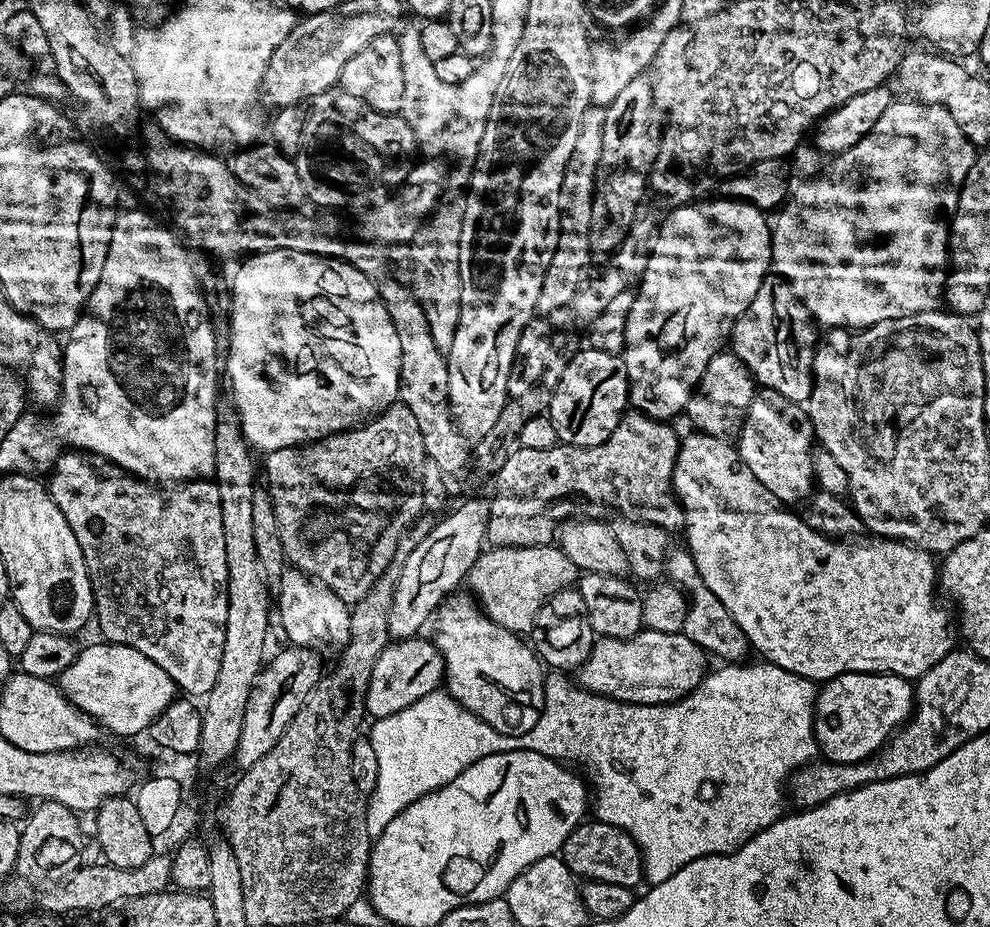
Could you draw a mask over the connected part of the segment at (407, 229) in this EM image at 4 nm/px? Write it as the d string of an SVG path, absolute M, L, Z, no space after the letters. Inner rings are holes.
M428 158L423 162L425 164L413 163L408 169L408 179L400 185L395 194L389 195L381 204L373 204L359 213L360 221L356 224L355 232L359 239L385 246L411 245L416 231L441 203L440 195L444 192L444 168L440 165L443 163L436 158Z

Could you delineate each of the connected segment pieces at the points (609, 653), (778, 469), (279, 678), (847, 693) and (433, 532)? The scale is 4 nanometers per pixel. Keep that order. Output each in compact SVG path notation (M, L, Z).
M644 628L628 640L597 639L593 643L592 652L586 658L586 662L578 669L578 675L580 675L578 684L588 692L599 696L609 696L622 701L623 704L672 704L684 696L689 696L704 681L706 675L704 660L706 661L704 649L690 642L690 638L683 632L662 634L658 630Z
M760 388L744 415L738 451L750 474L754 474L754 478L758 478L758 482L762 482L762 486L785 506L799 505L814 491L812 444L814 448L814 433L807 411L774 390Z
M308 646L287 647L261 667L250 696L246 698L246 712L242 714L242 734L238 734L238 746L234 753L237 769L254 766L258 758L266 758L266 754L274 750L278 738L282 738L286 726L290 726L294 714L302 710L302 702L320 681L322 669L319 658L312 653L315 651Z
M844 672L817 691L812 725L816 747L825 761L857 764L875 756L897 728L904 727L914 707L914 684L889 672Z
M464 500L449 516L441 515L435 521L430 530L430 534L426 534L426 538L422 538L422 542L418 542L418 546L414 546L414 550L410 554L410 558L406 558L406 562L400 571L400 577L396 583L394 590L394 598L390 606L390 614L388 615L388 634L389 637L396 640L406 640L417 635L416 632L424 623L433 619L434 613L449 595L457 591L456 588L465 583L468 579L468 572L474 566L474 562L480 557L482 549L486 544L488 535L488 519L490 518L490 503L485 500Z

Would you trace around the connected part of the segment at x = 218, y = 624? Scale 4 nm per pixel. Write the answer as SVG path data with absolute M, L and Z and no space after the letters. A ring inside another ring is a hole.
M83 450L61 451L48 478L46 487L54 506L62 510L78 546L82 546L96 603L94 624L100 627L101 637L107 643L125 644L146 654L170 674L181 693L207 697L222 662L228 609L226 538L222 534L218 486L208 478L179 486L157 486Z

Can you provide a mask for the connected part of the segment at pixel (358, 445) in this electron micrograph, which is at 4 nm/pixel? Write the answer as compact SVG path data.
M399 402L392 404L386 411L372 417L371 420L348 429L347 432L335 432L333 436L314 440L310 444L297 444L295 448L283 448L267 453L263 457L264 464L262 460L262 476L263 479L264 476L268 479L266 487L273 500L278 538L281 539L285 561L299 572L305 572L307 576L311 576L323 587L329 588L344 604L349 606L357 604L374 586L374 582L378 582L378 578L392 561L398 542L425 511L422 496L422 470L425 459L424 443L422 442L422 433L418 431L418 421L414 419L414 413Z

